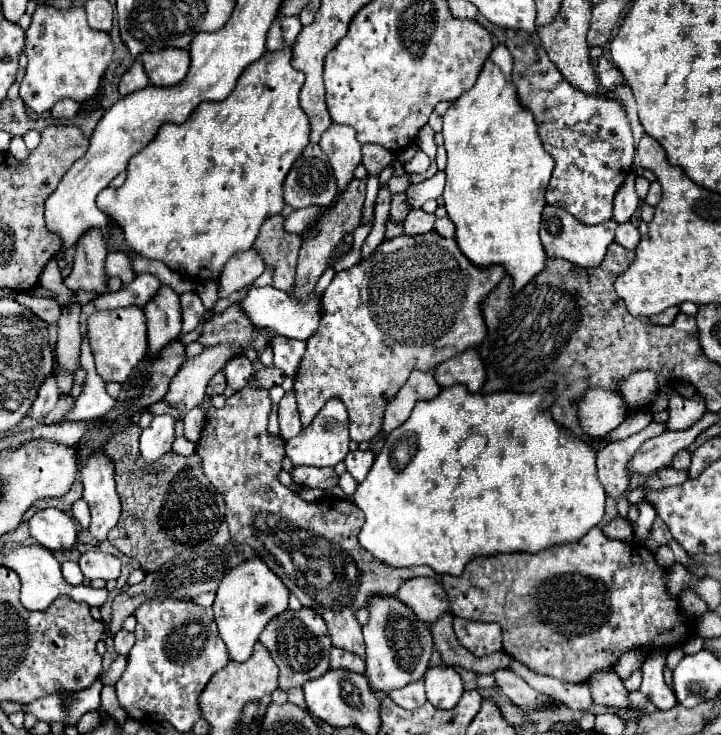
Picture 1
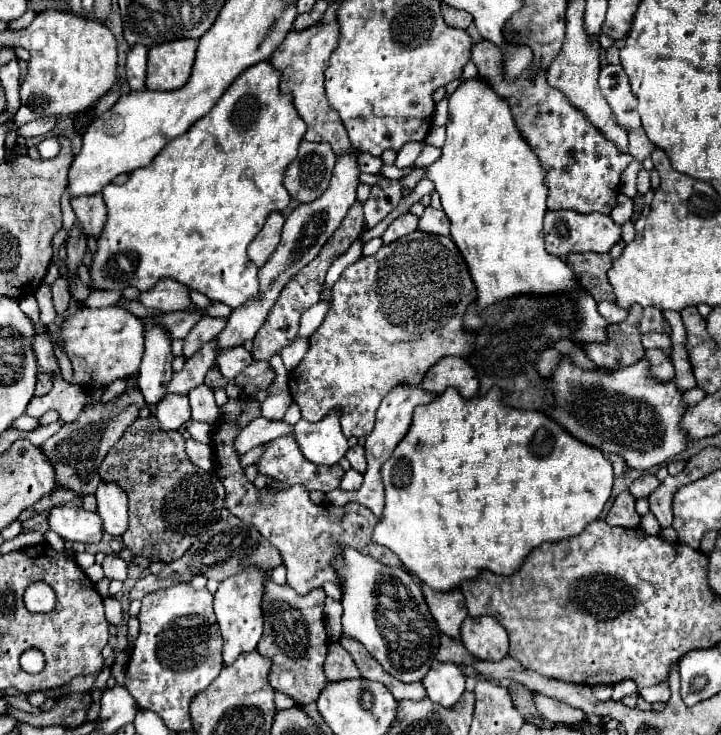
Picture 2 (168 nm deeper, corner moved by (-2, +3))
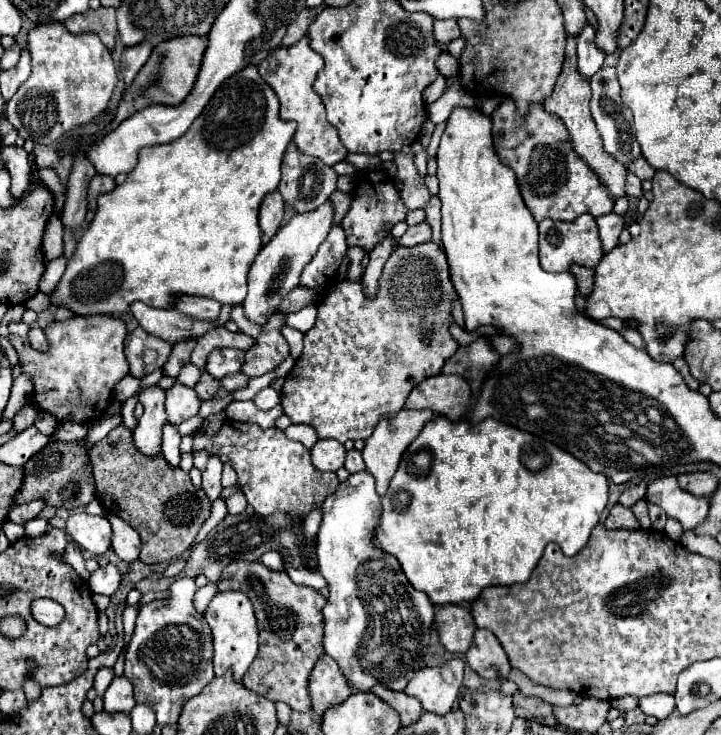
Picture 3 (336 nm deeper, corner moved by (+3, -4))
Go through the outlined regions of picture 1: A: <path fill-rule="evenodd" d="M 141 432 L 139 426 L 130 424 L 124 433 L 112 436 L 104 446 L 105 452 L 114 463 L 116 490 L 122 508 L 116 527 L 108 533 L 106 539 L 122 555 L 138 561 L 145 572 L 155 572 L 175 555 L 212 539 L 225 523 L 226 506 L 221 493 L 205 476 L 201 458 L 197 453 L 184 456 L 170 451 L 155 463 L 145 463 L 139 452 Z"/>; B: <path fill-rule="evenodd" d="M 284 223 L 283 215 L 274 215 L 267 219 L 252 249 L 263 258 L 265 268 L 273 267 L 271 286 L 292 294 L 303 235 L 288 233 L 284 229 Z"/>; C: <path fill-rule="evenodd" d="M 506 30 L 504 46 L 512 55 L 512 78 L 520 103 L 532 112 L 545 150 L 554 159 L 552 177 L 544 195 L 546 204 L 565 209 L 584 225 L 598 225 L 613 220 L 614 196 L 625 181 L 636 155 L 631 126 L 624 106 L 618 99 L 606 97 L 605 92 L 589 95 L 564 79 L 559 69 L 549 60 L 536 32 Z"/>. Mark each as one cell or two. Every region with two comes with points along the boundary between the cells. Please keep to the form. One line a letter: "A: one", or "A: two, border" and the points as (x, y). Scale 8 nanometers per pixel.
A: one
B: one
C: one

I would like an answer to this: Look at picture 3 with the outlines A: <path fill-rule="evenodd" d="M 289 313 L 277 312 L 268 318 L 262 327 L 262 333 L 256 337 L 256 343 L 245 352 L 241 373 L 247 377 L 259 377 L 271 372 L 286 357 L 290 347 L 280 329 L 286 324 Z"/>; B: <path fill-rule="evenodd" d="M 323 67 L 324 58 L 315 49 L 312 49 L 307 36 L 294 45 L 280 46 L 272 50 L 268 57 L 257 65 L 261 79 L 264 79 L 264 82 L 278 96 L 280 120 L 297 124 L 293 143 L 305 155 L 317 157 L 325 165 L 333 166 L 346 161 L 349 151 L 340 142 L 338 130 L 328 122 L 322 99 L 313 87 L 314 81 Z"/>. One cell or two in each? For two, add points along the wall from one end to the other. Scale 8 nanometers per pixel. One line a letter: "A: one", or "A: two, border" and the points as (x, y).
A: one
B: one

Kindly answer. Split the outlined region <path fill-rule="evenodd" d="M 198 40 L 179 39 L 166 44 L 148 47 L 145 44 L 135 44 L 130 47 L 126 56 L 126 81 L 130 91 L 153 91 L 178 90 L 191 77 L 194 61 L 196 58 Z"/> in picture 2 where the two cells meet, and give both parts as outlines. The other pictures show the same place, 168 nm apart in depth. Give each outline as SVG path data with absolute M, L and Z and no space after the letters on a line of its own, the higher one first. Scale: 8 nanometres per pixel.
M179 39L148 49L146 89L178 90L191 77L198 40Z
M135 44L130 47L129 53L126 56L126 81L130 91L146 90L145 79L148 61L148 46L145 44Z

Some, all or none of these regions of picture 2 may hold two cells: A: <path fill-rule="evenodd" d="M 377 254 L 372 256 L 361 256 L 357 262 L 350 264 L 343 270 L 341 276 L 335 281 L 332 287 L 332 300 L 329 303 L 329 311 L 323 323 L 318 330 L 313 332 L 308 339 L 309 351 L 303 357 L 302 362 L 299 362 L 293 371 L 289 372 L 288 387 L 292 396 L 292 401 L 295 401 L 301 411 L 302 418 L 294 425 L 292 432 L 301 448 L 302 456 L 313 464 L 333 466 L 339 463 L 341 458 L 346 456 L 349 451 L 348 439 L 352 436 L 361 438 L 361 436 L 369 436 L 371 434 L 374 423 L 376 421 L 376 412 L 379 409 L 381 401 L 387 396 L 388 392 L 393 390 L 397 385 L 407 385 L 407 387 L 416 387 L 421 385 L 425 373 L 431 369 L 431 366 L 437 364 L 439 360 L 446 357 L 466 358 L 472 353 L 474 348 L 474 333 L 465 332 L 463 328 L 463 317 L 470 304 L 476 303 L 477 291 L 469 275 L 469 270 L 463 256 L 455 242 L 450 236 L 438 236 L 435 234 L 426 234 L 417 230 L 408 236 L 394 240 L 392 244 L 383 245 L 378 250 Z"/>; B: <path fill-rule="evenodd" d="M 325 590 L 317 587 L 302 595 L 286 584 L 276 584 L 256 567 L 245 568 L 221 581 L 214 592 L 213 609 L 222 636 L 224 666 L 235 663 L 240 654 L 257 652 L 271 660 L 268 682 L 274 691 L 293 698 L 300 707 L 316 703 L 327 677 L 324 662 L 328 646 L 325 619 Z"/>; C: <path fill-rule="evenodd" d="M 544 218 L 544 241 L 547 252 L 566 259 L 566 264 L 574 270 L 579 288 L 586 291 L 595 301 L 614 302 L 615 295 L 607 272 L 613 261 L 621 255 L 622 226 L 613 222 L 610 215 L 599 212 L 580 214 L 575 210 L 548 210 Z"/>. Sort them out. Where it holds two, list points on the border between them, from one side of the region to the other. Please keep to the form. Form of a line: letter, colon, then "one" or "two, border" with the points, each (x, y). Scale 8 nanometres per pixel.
A: two, border (302, 418), (319, 421), (328, 413), (335, 411), (339, 415), (342, 434), (347, 439)
B: two, border (267, 574), (264, 579), (260, 599), (263, 631), (256, 648)
C: two, border (620, 244), (616, 244), (605, 252), (572, 252), (564, 257)

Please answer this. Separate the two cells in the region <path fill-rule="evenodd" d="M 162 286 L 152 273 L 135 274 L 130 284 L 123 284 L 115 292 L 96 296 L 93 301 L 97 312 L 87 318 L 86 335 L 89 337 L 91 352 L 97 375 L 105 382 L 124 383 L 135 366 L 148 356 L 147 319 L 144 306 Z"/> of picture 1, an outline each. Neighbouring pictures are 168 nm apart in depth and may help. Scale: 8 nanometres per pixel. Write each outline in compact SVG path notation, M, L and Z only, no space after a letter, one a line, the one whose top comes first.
M152 273L135 274L130 284L123 284L115 292L96 296L93 301L97 310L118 309L120 307L144 307L157 293L161 281Z
M129 306L118 309L97 310L87 318L86 335L89 337L91 352L97 375L105 382L124 383L135 366L148 356L147 319L144 307Z

